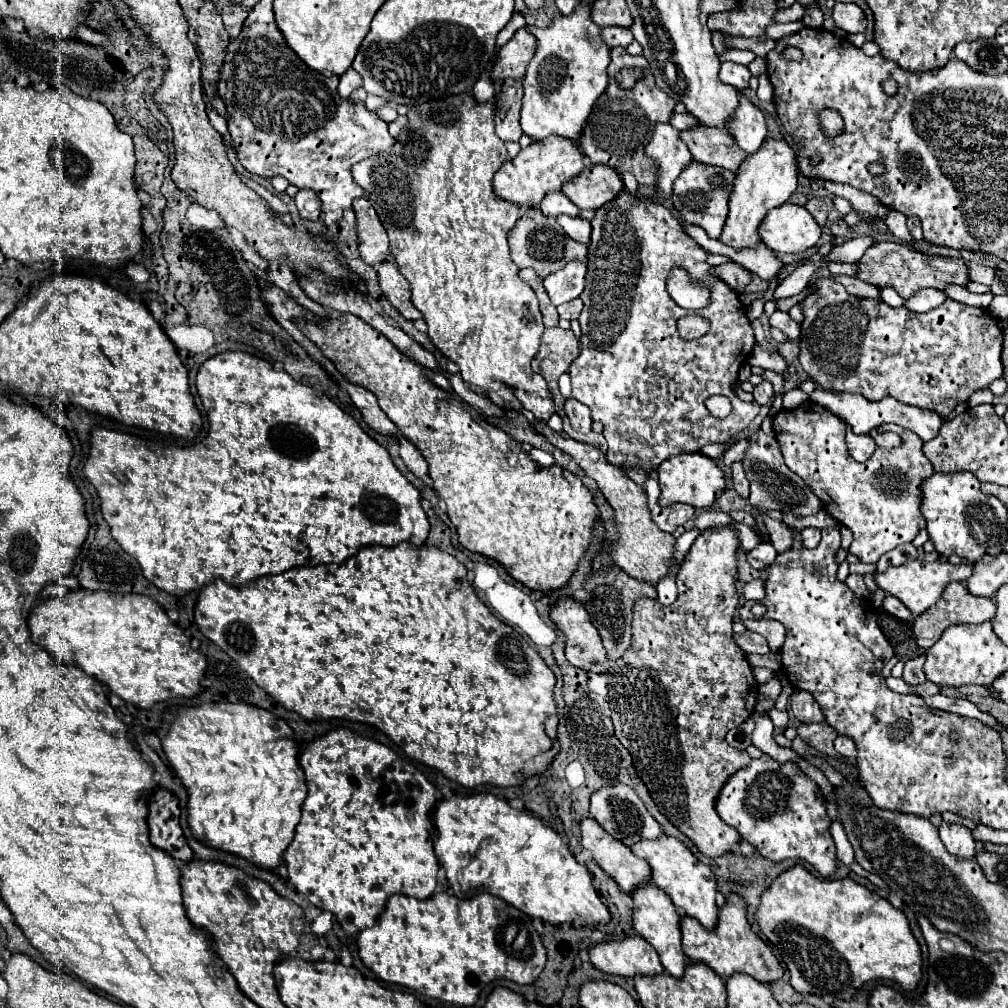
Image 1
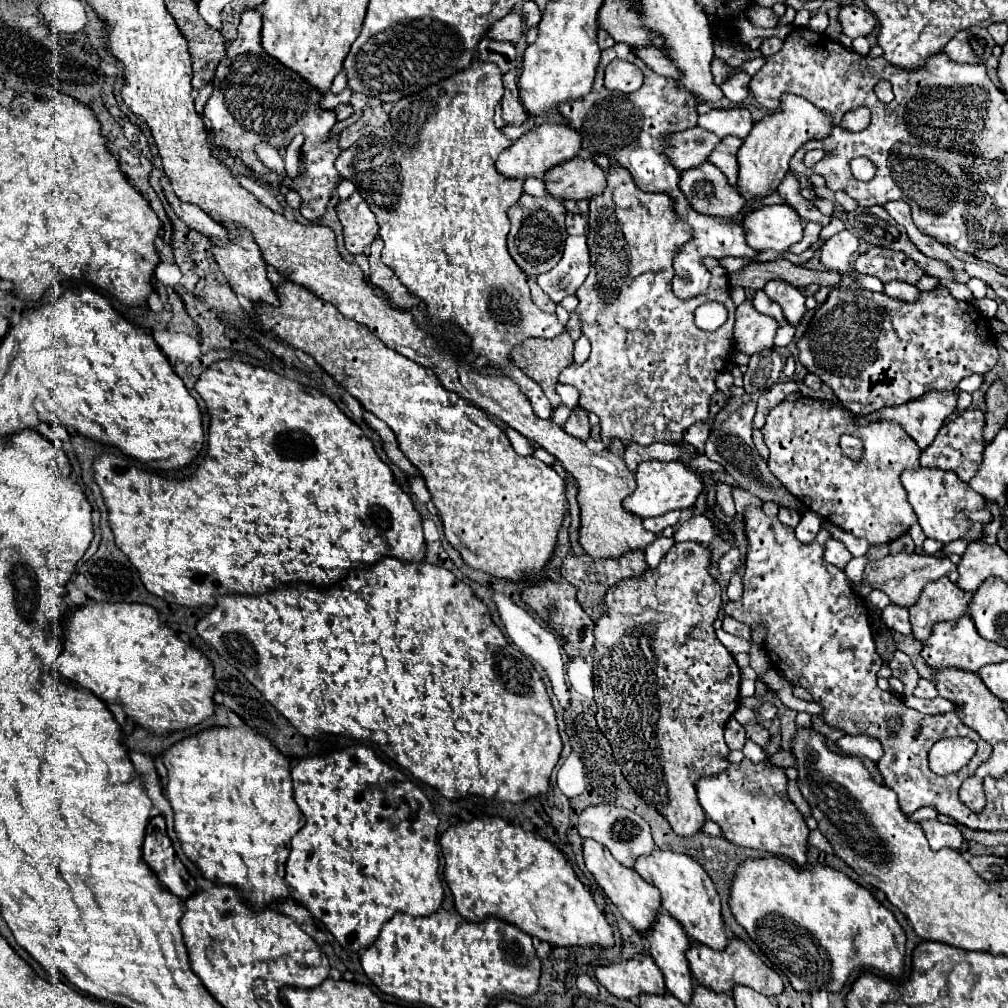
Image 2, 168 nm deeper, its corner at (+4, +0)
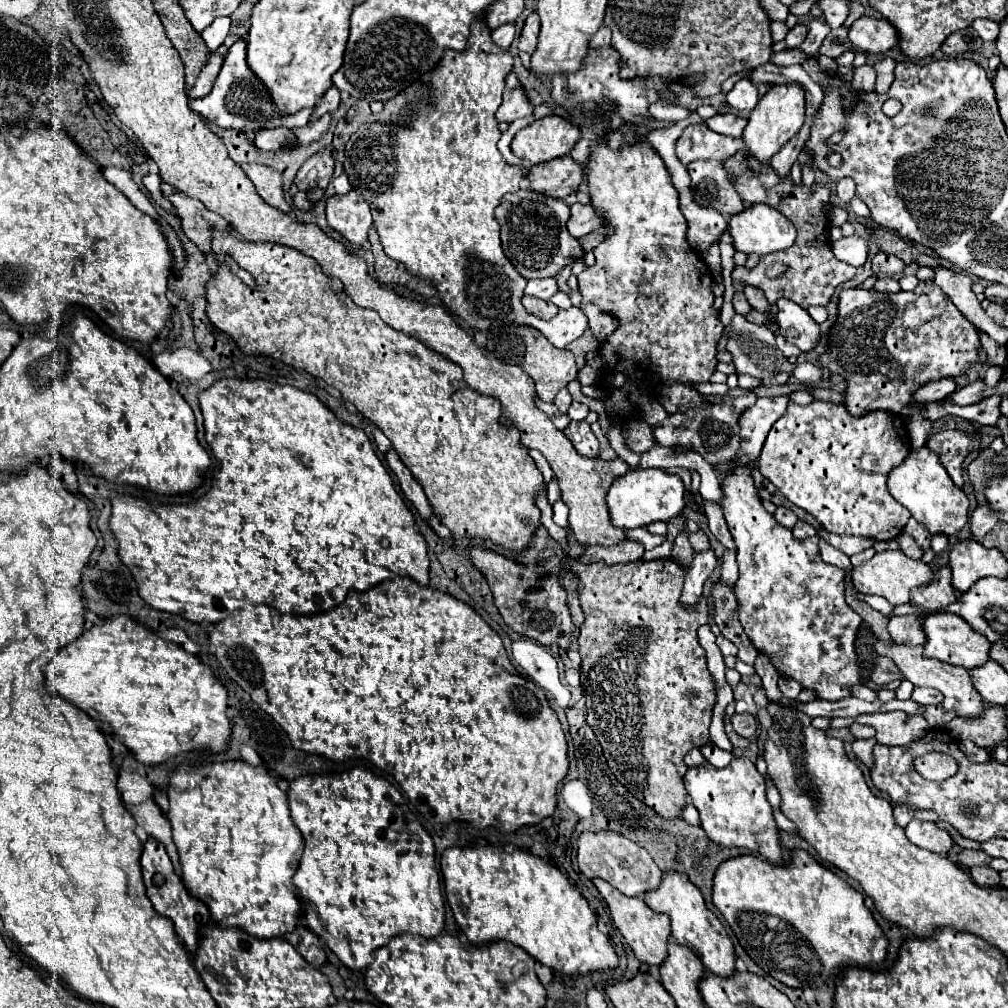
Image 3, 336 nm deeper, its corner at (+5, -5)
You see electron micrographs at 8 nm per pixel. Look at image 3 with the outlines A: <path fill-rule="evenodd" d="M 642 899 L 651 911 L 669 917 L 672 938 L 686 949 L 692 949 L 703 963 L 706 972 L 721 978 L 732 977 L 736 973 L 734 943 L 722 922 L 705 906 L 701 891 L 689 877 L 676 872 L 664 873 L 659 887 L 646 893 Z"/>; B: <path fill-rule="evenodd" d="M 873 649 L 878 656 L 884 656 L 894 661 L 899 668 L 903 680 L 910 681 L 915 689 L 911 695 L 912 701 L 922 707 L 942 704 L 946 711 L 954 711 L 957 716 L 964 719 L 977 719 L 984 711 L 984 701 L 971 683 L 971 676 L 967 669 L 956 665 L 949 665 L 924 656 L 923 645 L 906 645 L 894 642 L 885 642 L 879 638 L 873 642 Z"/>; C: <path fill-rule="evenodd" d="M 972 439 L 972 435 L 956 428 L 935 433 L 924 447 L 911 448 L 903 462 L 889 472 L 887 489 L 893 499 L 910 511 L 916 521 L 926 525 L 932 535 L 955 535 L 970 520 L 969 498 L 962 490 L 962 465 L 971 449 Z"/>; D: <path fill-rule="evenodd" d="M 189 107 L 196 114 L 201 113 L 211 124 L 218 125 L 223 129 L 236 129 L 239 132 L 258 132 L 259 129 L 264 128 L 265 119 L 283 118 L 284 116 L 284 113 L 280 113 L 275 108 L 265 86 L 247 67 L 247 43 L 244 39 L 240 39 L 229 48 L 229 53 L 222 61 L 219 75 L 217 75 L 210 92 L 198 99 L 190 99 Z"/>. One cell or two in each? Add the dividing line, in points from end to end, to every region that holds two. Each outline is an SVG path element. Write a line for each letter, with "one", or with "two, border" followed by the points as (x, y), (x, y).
A: one
B: two, border (915, 687), (930, 686), (936, 688), (943, 697), (942, 703)
C: two, border (926, 443), (926, 446), (936, 454), (950, 479), (961, 488)
D: one

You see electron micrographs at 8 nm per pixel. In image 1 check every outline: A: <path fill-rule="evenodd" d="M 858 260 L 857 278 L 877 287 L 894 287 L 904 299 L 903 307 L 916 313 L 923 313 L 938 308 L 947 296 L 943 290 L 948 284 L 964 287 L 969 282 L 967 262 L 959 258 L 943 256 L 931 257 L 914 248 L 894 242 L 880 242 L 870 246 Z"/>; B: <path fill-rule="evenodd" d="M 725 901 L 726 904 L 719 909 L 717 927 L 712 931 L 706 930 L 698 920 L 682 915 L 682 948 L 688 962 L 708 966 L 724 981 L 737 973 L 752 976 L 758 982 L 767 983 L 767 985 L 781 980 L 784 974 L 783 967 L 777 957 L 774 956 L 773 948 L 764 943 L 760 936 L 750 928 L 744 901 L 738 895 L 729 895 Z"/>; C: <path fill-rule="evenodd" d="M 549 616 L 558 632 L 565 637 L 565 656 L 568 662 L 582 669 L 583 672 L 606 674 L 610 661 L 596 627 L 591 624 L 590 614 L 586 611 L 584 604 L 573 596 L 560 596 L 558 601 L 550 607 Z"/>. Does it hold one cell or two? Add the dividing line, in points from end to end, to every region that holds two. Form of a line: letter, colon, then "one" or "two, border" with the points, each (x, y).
A: two, border (942, 290), (936, 287), (924, 287), (904, 299)
B: one
C: one

